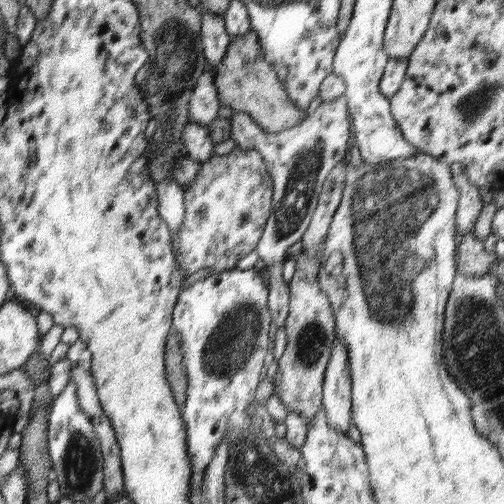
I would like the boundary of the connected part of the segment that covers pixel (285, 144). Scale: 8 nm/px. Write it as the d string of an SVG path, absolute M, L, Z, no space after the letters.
M344 96L322 102L314 114L310 114L300 124L279 133L264 132L250 116L244 112L232 112L231 138L242 149L256 149L270 173L273 182L271 198L272 213L254 252L267 264L269 287L268 304L271 314L270 338L274 340L276 331L285 326L289 313L289 286L283 279L283 266L288 248L303 237L317 207L317 200L329 170L335 164L348 159L352 143L351 119Z

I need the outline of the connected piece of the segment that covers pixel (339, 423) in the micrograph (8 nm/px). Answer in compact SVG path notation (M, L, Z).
M334 339L323 380L323 406L328 424L347 434L351 419L351 372L346 345Z

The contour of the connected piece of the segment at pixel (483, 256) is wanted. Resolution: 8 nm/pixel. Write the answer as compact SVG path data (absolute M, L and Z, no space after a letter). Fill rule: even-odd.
M466 234L459 237L457 245L457 272L463 275L481 275L489 272L491 264L498 262L498 257L492 251L484 249L484 243Z

